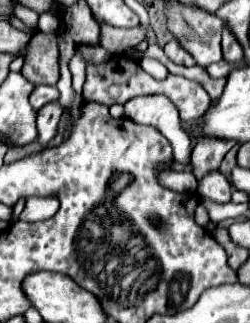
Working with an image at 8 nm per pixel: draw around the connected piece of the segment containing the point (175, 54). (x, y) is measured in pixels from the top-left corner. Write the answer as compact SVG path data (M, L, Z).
M174 39L170 41L170 43L166 43L164 45L164 53L174 61L174 63L182 63L182 65L186 65L186 67L192 67L192 65L196 65L196 61L192 59L192 55L190 53L186 53Z

